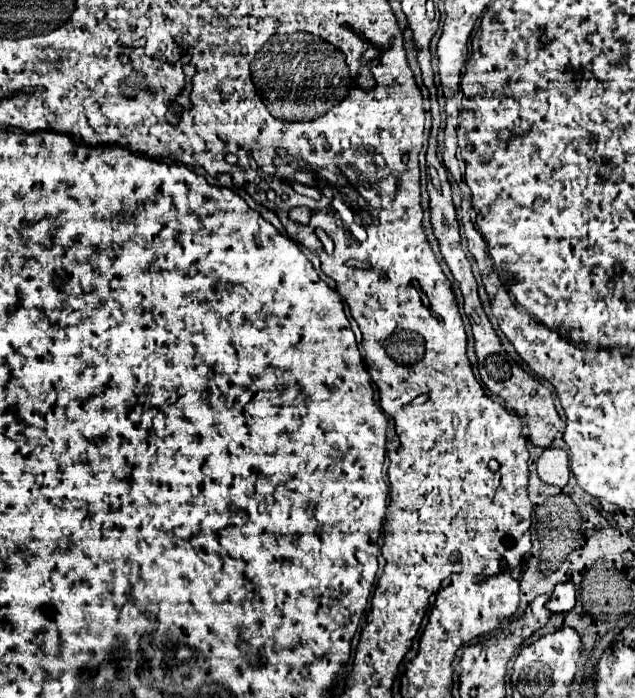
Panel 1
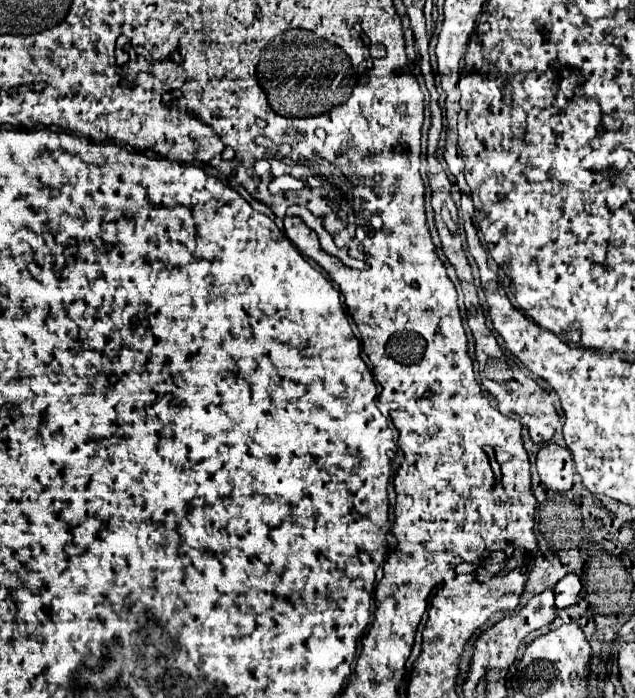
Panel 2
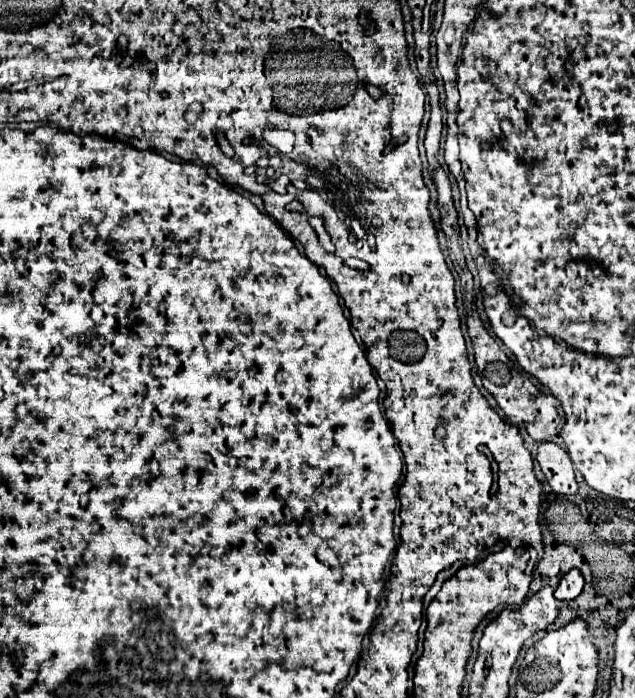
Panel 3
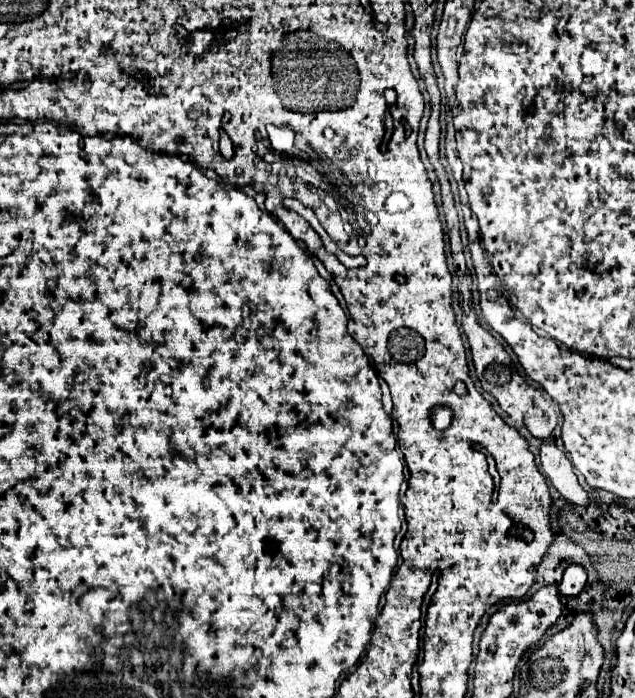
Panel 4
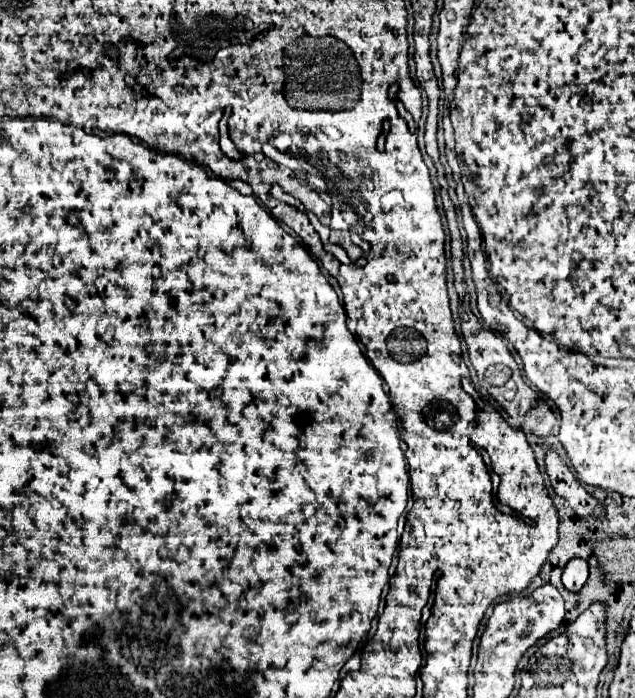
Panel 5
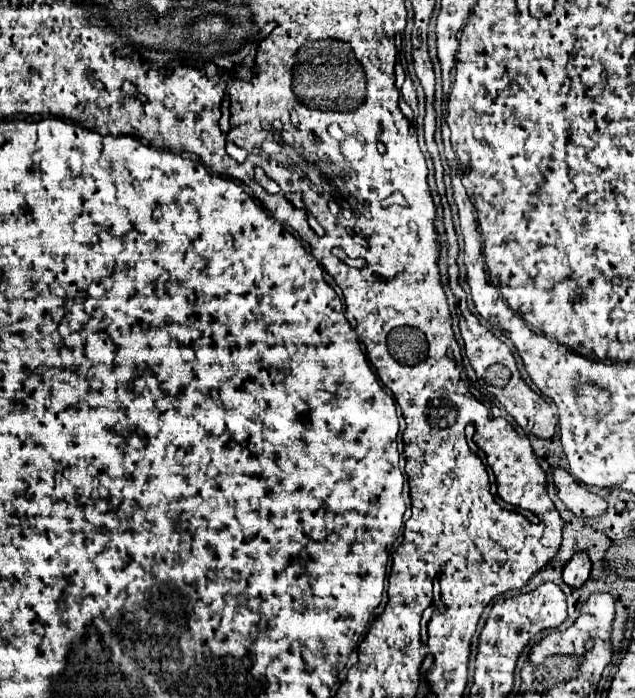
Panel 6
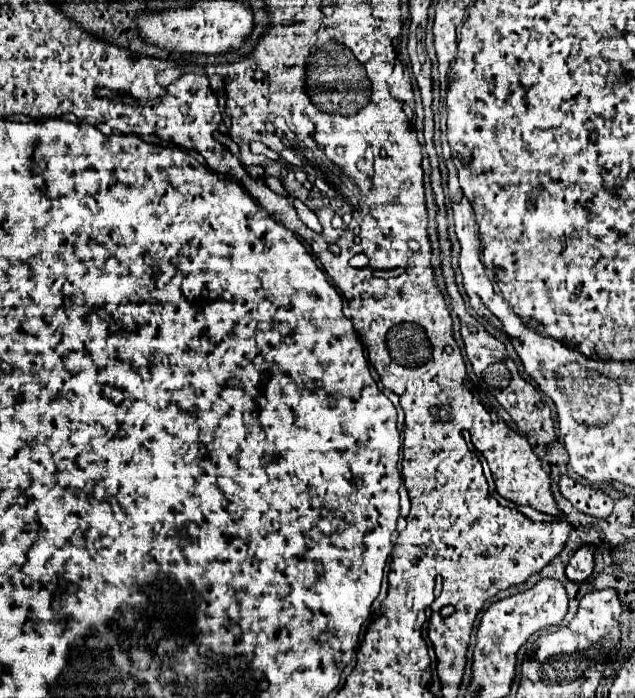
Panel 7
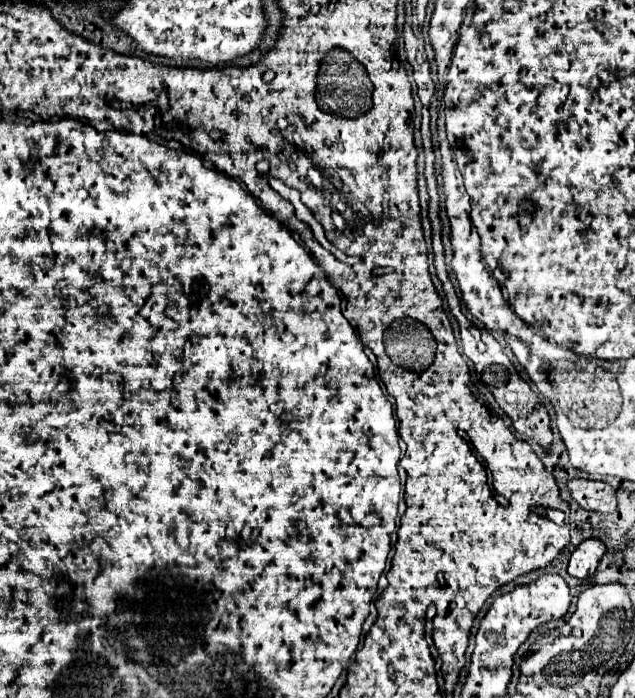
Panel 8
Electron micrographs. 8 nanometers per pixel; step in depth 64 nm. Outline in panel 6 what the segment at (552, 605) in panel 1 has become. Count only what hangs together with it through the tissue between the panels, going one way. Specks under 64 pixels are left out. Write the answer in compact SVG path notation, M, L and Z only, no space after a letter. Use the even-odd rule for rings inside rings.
M576 552L564 566L564 582L572 588L580 588L590 576L590 558L586 552Z

